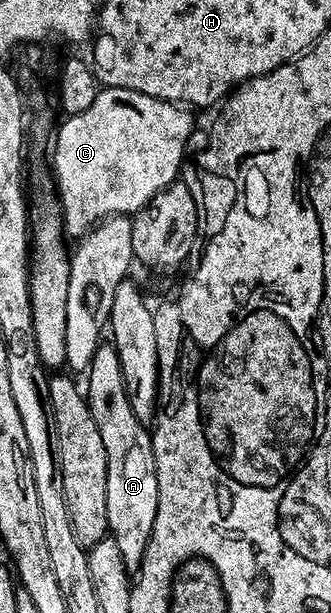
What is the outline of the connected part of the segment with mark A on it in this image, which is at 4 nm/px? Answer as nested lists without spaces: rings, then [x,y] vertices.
[[[103,341],[99,347],[102,351],[96,349],[85,376],[84,394],[87,405],[92,409],[92,418],[96,420],[96,429],[100,429],[104,457],[108,459],[108,535],[116,541],[127,570],[134,573],[142,564],[146,543],[156,521],[156,457],[147,424],[132,413],[132,405],[124,389],[124,373],[120,373],[120,357],[113,342]]]

